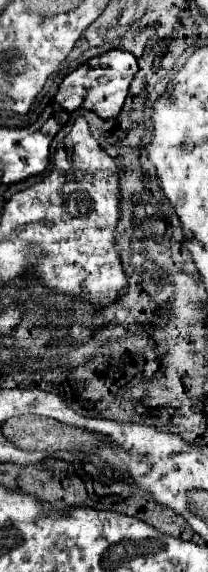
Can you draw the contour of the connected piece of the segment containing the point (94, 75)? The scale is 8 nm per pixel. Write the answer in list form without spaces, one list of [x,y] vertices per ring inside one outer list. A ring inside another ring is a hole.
[[[108,50],[102,56],[90,58],[88,62],[66,74],[66,78],[62,80],[58,90],[64,90],[64,110],[72,112],[72,106],[76,106],[96,112],[102,120],[116,118],[122,110],[122,104],[128,96],[128,88],[136,72],[138,72],[138,62],[126,50]]]

